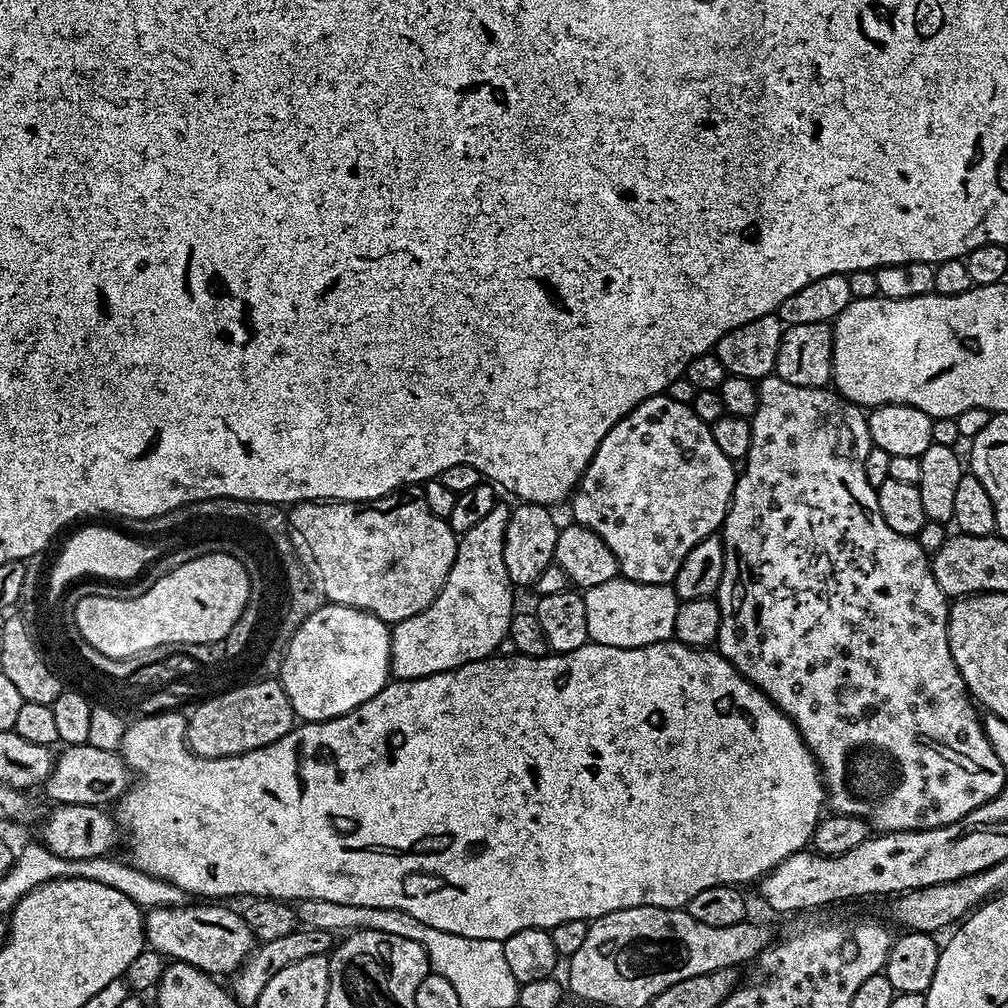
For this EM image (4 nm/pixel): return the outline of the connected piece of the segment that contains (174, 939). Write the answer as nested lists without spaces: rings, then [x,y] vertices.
[[[188,902],[175,908],[150,908],[144,917],[144,939],[151,951],[172,962],[189,964],[217,978],[227,977],[240,967],[240,963],[252,952],[254,937],[243,915],[232,908],[223,908],[220,902]]]

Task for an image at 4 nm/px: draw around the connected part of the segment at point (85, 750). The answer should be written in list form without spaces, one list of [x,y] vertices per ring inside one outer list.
[[[69,744],[63,749],[64,753],[57,755],[52,762],[50,774],[45,778],[42,791],[52,799],[53,805],[58,804],[94,804],[108,806],[119,801],[130,783],[130,773],[123,756],[119,751],[100,750],[90,744]]]

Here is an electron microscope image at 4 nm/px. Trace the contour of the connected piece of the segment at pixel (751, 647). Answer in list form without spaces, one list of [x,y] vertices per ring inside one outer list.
[[[775,374],[759,380],[756,389],[758,410],[751,418],[752,437],[746,470],[736,478],[736,489],[732,492],[732,502],[722,525],[726,562],[722,566],[718,593],[720,629],[715,647],[794,722],[820,766],[826,804],[833,813],[862,818],[877,833],[937,828],[958,822],[970,814],[970,810],[990,802],[1006,787],[1006,769],[1002,762],[998,762],[998,754],[994,754],[994,746],[990,746],[986,738],[981,713],[976,713],[977,705],[950,654],[950,600],[934,578],[929,553],[922,550],[915,538],[898,534],[886,526],[886,518],[882,518],[882,510],[878,510],[876,489],[866,482],[866,454],[870,454],[874,445],[865,409],[851,404],[831,387],[794,386],[794,382],[786,382]]]

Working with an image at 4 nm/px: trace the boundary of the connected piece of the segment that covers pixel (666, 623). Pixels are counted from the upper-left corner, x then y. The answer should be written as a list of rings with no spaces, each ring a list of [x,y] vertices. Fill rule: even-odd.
[[[617,578],[583,593],[589,641],[602,646],[641,648],[674,637],[680,600],[672,584],[647,584]]]

